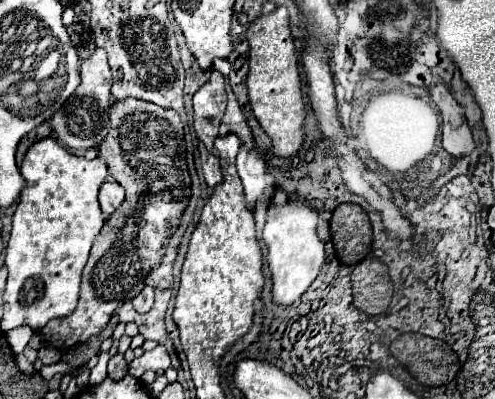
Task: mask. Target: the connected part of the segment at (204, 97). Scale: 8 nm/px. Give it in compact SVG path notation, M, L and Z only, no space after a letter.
M210 70L210 78L206 84L198 88L192 98L194 106L194 130L196 136L206 144L208 152L216 154L214 138L218 136L218 126L226 108L226 90L224 78L218 70Z

